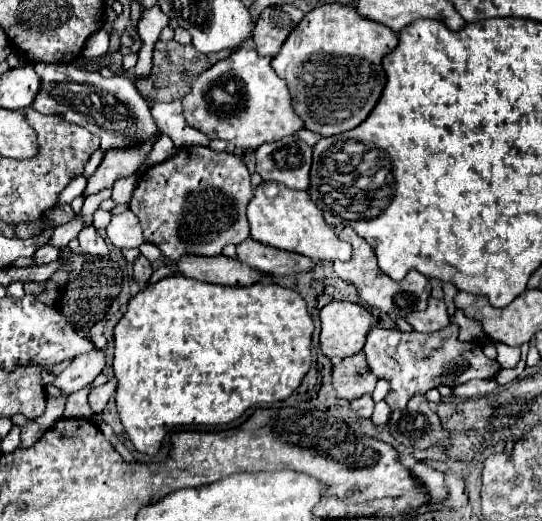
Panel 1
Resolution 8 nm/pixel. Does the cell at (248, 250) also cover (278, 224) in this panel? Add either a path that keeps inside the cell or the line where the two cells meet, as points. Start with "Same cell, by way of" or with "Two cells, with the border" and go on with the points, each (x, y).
Two cells, with the border (250, 236), (255, 241), (264, 243), (269, 247), (298, 253), (318, 262)

